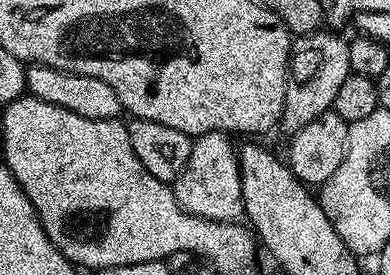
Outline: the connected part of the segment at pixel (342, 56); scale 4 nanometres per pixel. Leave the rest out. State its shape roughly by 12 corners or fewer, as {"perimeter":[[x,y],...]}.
{"perimeter":[[318,31],[292,42],[285,110],[295,134],[332,110],[350,75],[349,41]]}

